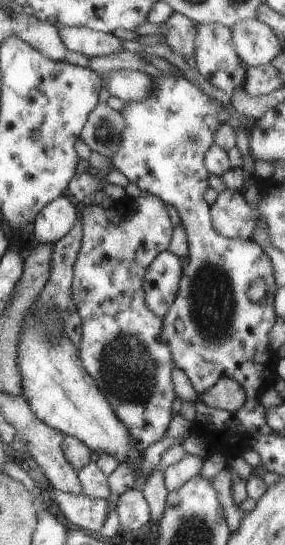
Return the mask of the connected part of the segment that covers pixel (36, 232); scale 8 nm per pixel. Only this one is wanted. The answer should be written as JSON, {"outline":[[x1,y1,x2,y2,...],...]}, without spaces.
{"outline":[[61,194,50,201,33,222,33,235,39,244,54,244,65,237,76,222,75,204,68,194]]}

